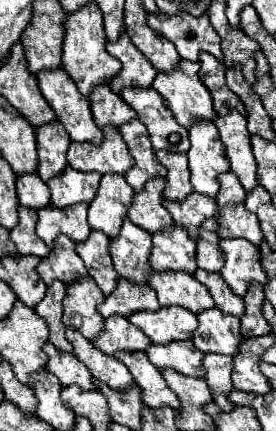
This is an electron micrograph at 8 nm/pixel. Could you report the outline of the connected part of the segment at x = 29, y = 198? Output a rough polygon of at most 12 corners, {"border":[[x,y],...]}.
{"border":[[37,174],[17,176],[19,204],[47,208],[49,188]]}

